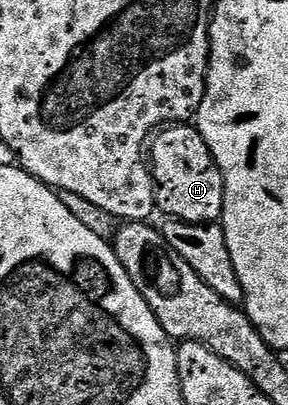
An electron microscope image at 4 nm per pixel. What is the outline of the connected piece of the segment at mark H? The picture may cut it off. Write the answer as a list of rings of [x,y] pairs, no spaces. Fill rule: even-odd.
[[[182,122],[162,127],[152,137],[147,159],[153,170],[157,190],[157,208],[166,217],[183,222],[211,224],[221,219],[225,205],[225,179],[207,146],[192,123]]]

